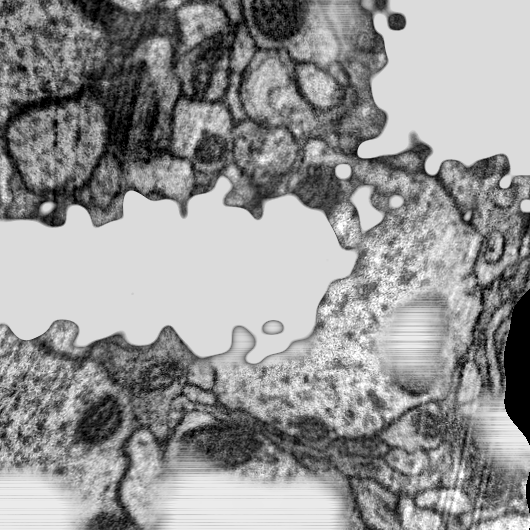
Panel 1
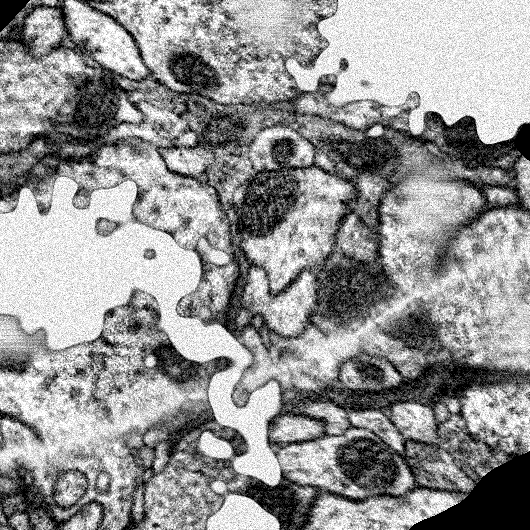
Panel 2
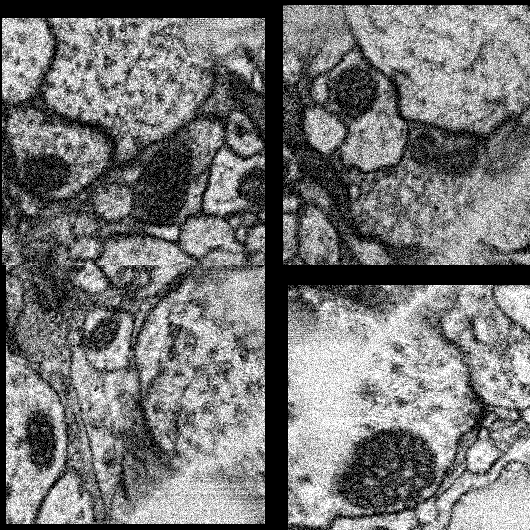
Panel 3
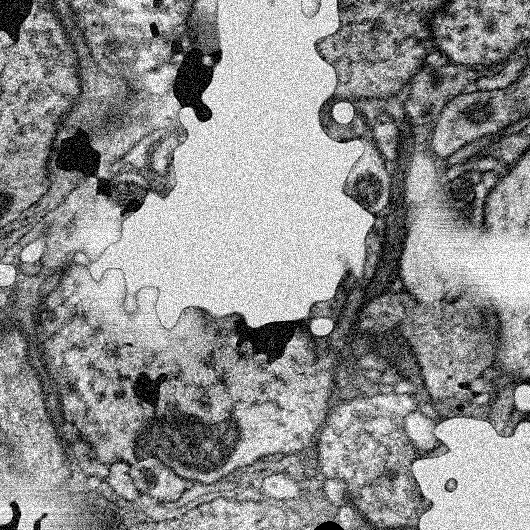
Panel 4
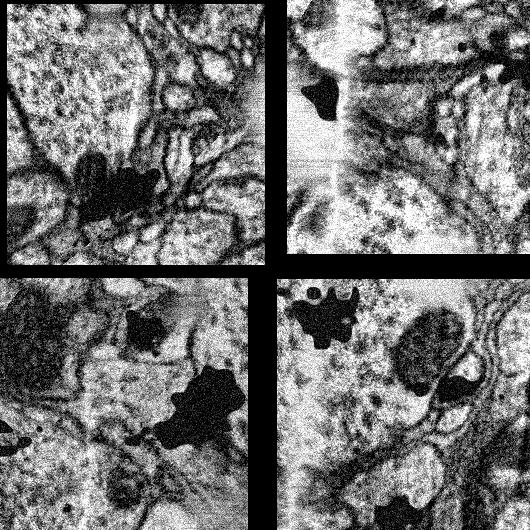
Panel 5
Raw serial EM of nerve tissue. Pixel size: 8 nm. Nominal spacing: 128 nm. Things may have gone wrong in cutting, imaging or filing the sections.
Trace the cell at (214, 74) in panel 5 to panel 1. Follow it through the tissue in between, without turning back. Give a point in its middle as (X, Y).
(321, 90)

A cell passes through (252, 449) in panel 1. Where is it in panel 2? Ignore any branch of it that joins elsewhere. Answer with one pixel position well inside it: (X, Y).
(9, 93)

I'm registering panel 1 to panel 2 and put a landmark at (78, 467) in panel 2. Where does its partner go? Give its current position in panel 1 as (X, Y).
(487, 193)

